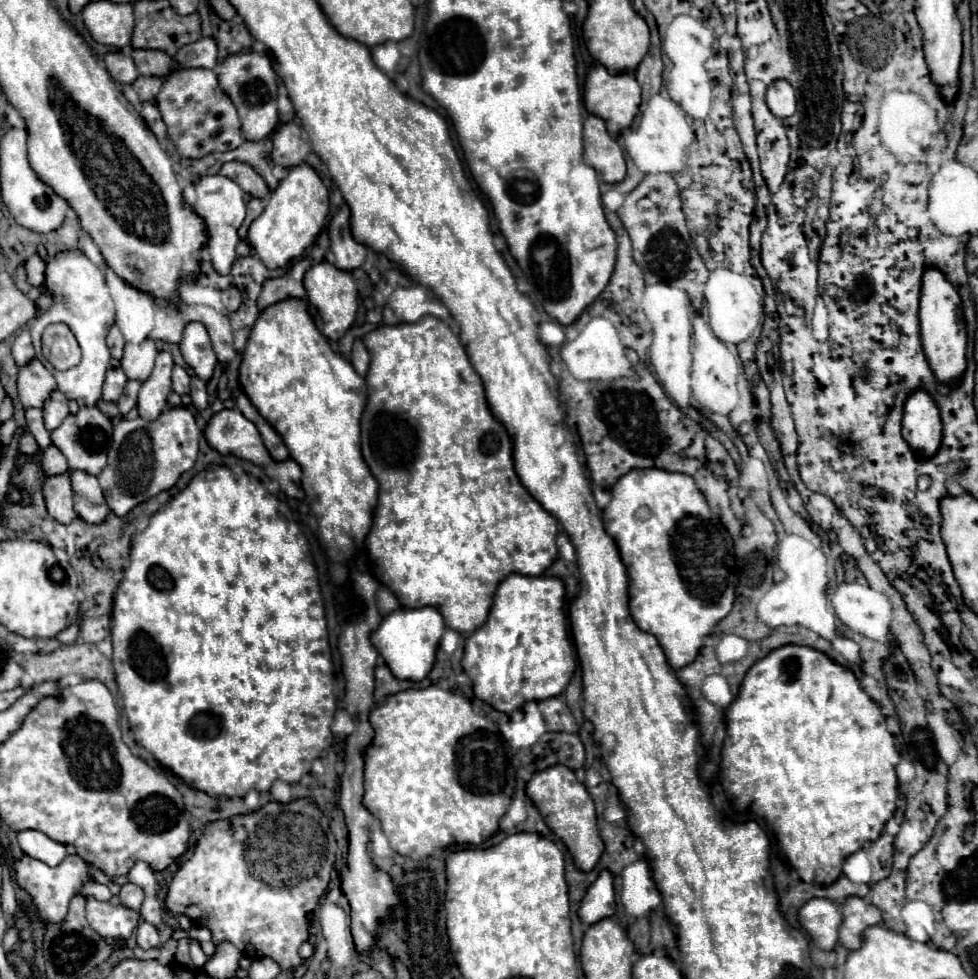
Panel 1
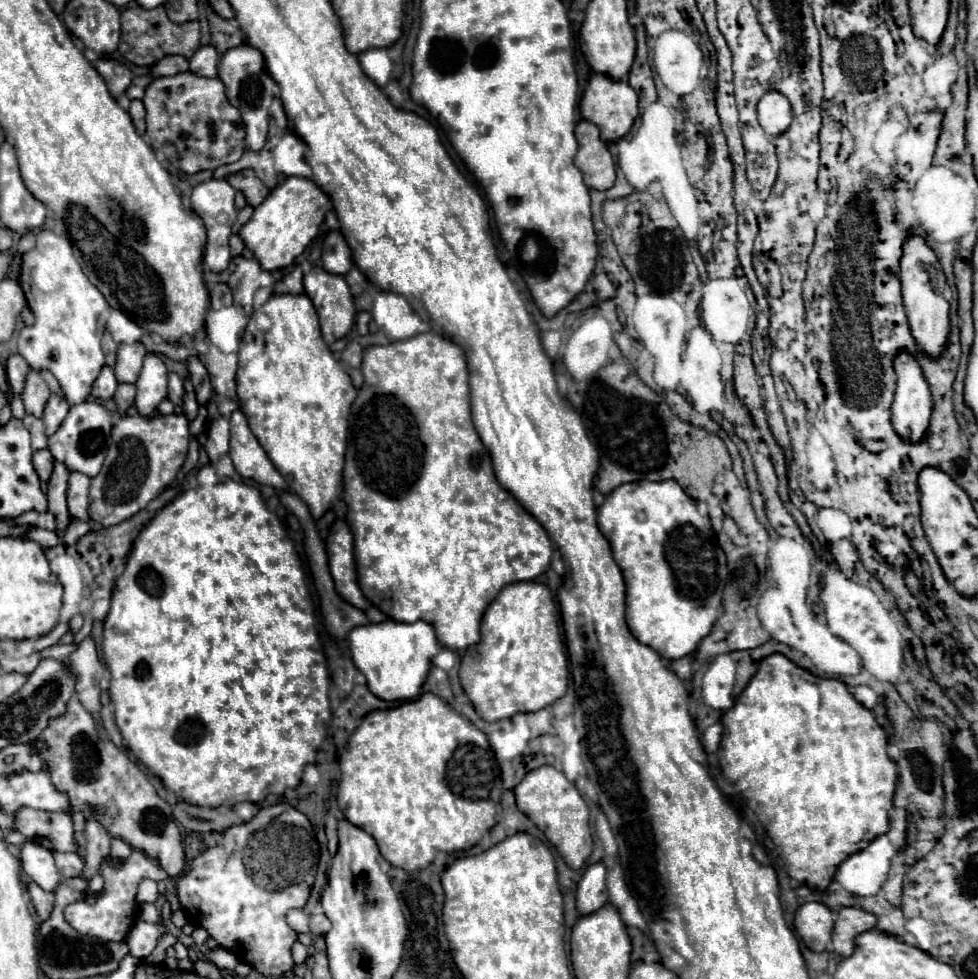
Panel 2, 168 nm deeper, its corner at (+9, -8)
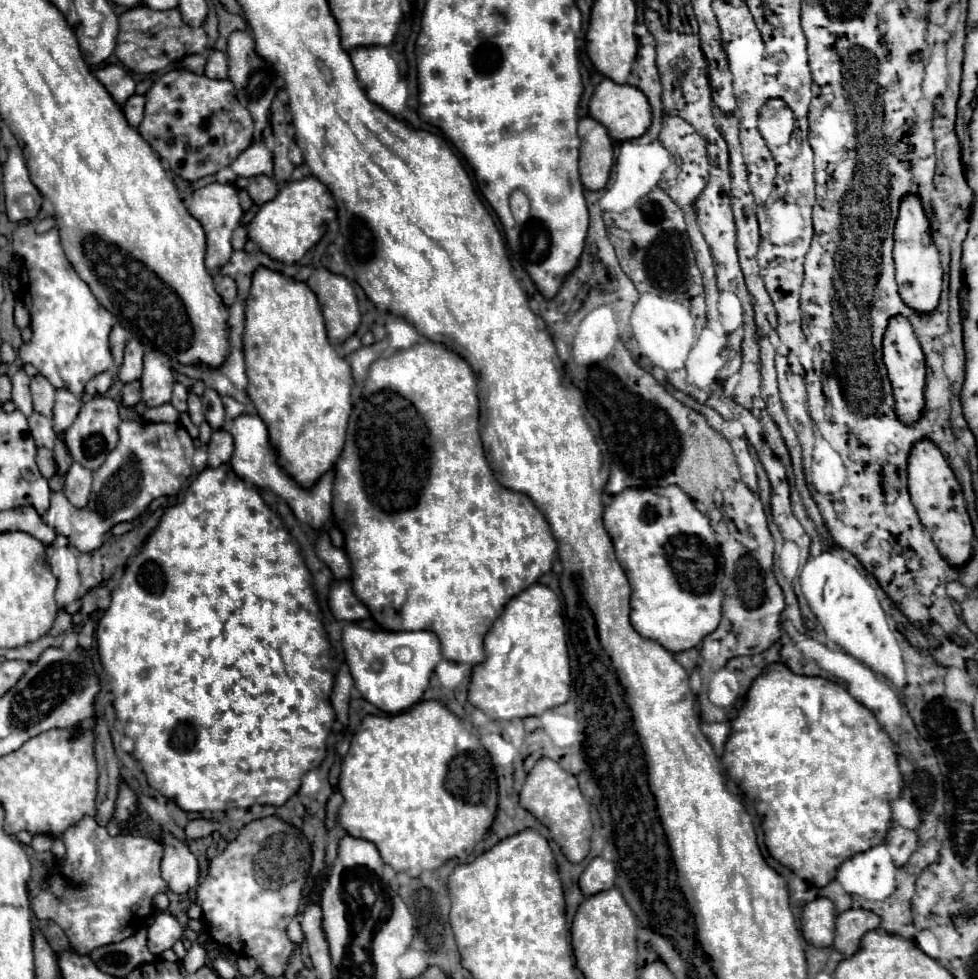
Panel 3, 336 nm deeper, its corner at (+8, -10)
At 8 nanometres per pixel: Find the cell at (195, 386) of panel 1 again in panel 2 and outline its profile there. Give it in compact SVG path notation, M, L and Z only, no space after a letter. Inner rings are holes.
M188 392L186 396L184 396L184 414L188 416L188 420L194 420L196 418L196 414L198 414L198 402L196 402L196 396L194 396L194 392Z

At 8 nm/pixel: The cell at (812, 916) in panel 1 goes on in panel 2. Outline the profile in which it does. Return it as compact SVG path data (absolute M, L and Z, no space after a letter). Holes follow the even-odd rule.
M806 902L798 908L796 918L794 918L794 926L810 950L822 952L822 950L826 950L826 944L832 936L834 916L826 904Z

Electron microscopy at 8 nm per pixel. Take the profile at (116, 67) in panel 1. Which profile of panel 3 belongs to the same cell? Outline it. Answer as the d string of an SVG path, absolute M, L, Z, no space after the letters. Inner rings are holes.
M109 64L109 66L103 66L95 72L97 80L109 90L109 94L113 96L113 100L123 106L127 102L129 96L135 94L135 82L133 78L127 74L125 68L117 66L117 64Z

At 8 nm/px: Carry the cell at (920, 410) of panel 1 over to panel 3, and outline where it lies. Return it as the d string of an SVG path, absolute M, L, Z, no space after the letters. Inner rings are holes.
M905 316L889 320L885 340L883 340L883 362L889 372L889 380L895 396L895 414L903 424L919 422L925 408L925 358L919 346L919 340L913 334L913 328Z

